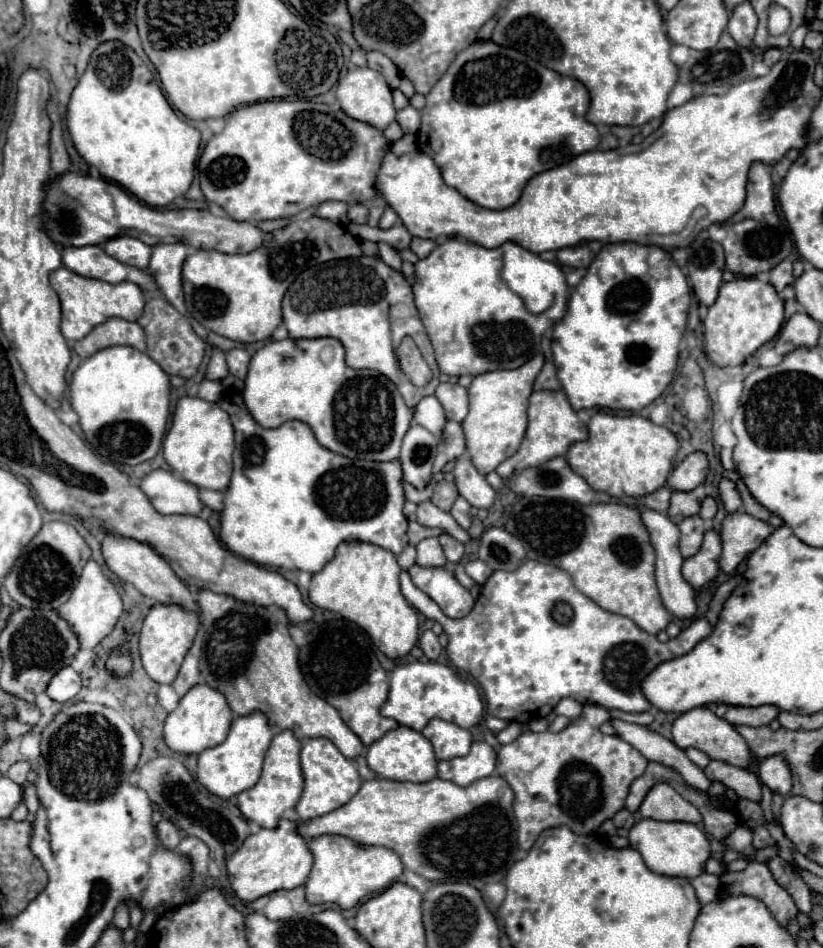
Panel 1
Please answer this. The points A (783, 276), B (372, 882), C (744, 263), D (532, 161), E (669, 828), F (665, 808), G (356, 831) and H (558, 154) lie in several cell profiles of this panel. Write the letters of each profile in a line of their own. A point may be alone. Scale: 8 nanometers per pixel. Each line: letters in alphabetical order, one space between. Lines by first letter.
A
B
C
D H
E
F
G

